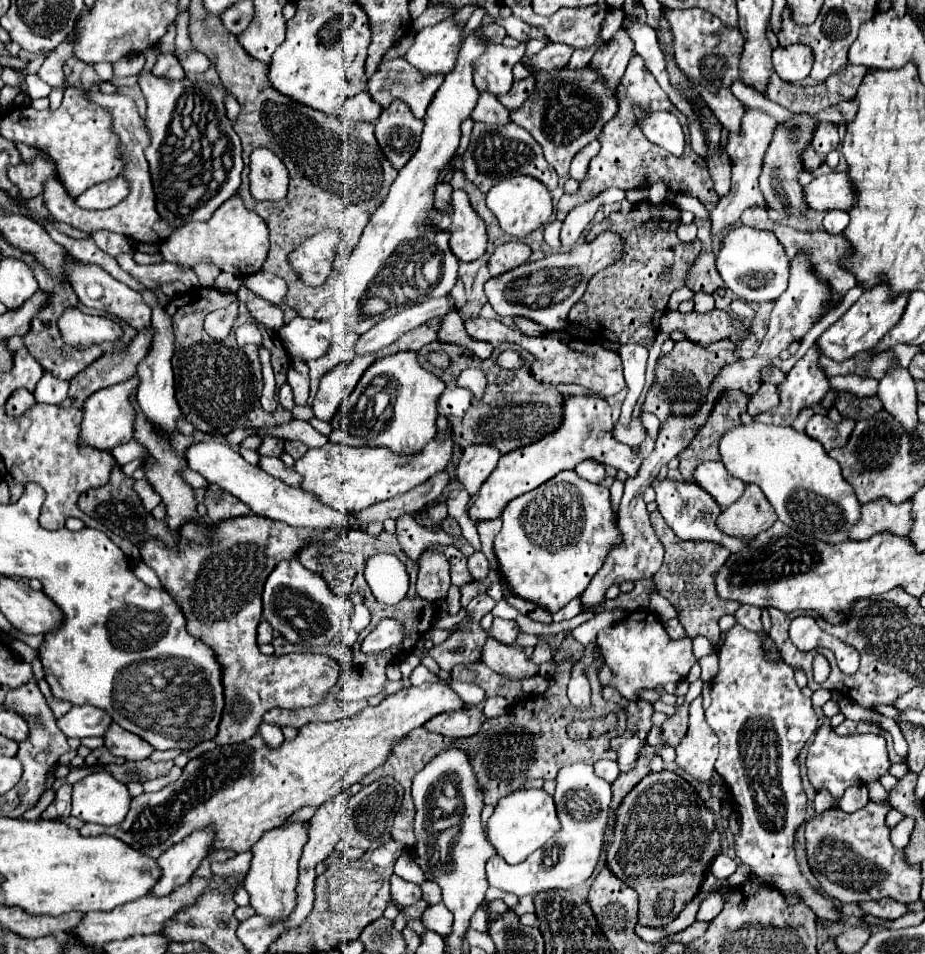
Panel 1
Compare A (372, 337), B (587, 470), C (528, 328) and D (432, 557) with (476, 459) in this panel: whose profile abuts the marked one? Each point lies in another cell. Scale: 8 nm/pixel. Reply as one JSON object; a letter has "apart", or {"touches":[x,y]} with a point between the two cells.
{"A":"apart","B":"apart","C":"apart","D":"apart"}

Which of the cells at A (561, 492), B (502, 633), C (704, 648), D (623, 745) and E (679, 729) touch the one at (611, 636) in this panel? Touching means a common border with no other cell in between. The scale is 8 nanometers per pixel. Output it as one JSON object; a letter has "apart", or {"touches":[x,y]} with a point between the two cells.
{"A":"apart","B":"apart","C":{"touches":[692,649]},"D":{"touches":[621,695]},"E":"apart"}

